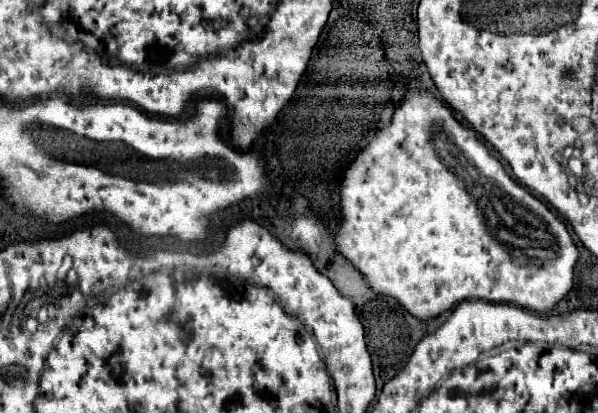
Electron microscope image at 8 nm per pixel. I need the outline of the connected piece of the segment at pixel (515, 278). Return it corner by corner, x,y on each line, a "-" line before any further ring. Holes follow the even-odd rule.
411,89
397,107
391,123
345,167
341,179
341,213
343,223
335,237
341,255
365,275
375,291
395,297
419,319
437,317
465,299
517,303
537,313
549,313
573,287
573,265
579,259
579,251
565,223
539,199
511,181
503,165
475,133
459,125
449,107
429,91
-
529,245
543,251
521,251
521,247

